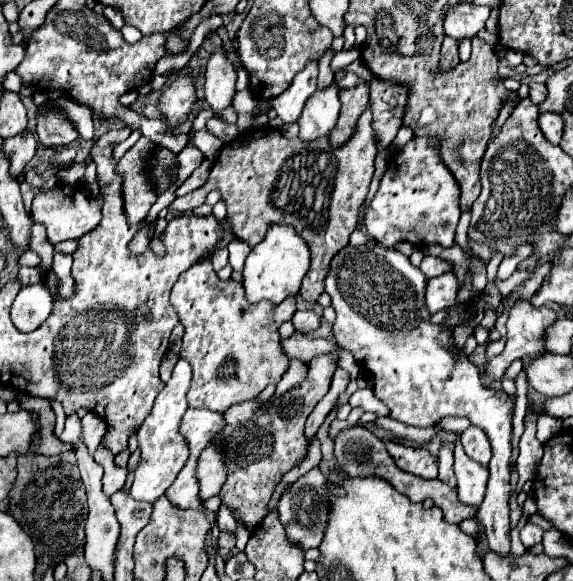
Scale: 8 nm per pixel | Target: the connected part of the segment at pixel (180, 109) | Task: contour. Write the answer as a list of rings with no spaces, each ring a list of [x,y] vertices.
[[[183,70],[183,74],[177,78],[177,82],[169,84],[159,98],[159,106],[161,106],[161,112],[167,116],[169,130],[173,130],[175,124],[179,124],[187,118],[187,112],[193,108],[195,100],[197,100],[197,96],[195,96],[193,80],[187,74],[187,70]]]

